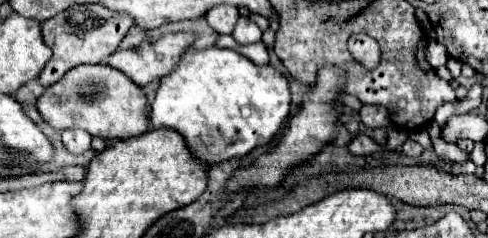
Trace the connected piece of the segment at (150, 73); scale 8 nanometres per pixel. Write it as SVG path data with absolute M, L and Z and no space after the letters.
M168 33L154 43L142 43L136 49L118 49L106 63L120 69L136 85L144 87L154 79L162 79L176 69L180 57L192 47L194 33Z

